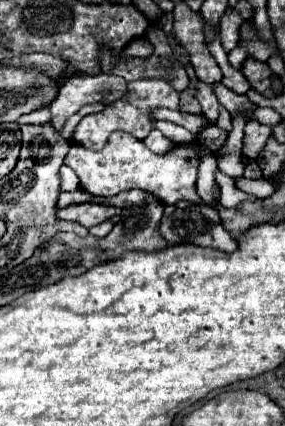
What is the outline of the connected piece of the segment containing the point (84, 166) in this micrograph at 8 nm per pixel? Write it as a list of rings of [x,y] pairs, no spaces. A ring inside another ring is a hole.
[[[115,131],[107,145],[101,151],[89,151],[81,145],[71,145],[65,165],[69,165],[81,181],[81,189],[99,195],[99,197],[111,197],[119,191],[129,189],[145,189],[157,197],[163,199],[165,205],[173,205],[181,199],[189,203],[201,203],[199,195],[195,193],[195,179],[197,179],[197,167],[199,167],[199,147],[197,145],[177,145],[165,155],[157,155],[145,147],[145,143],[129,133]]]

